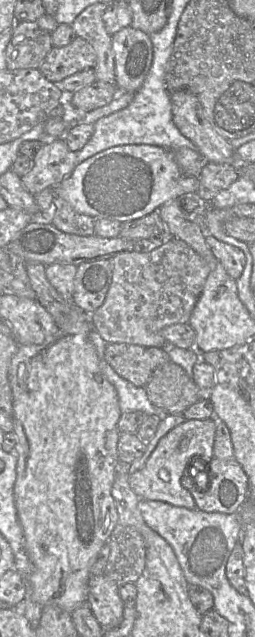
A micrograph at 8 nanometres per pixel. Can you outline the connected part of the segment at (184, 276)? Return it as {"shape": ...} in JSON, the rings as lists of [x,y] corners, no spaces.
{"shape":[[[175,237],[150,252],[122,251],[109,259],[113,262],[112,280],[103,304],[91,314],[93,329],[107,344],[166,346],[162,329],[189,321],[211,271],[209,264]]]}

